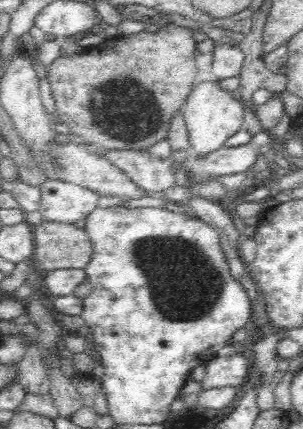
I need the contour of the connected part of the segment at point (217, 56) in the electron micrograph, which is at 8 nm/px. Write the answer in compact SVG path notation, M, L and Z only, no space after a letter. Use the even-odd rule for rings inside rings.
M215 44L212 51L212 73L216 80L237 78L243 62L244 53L238 44Z

